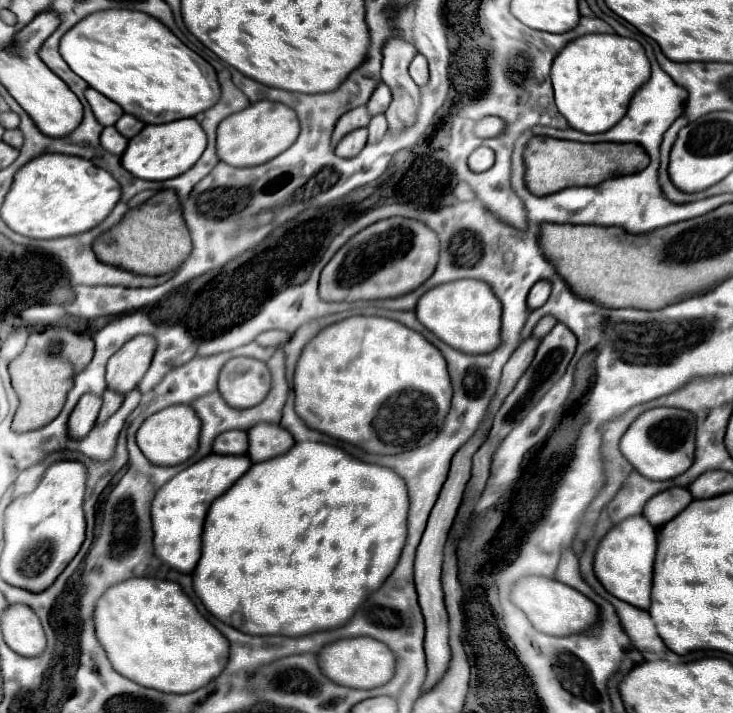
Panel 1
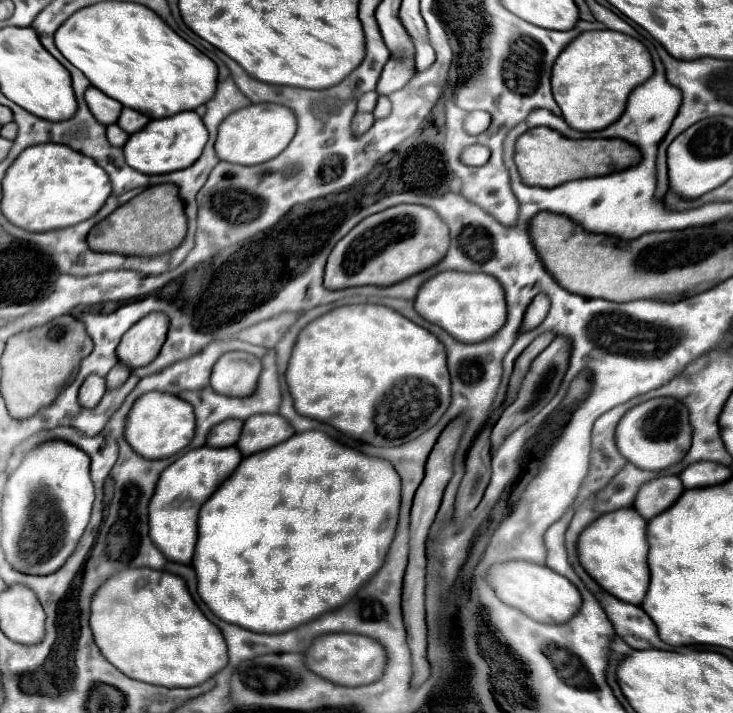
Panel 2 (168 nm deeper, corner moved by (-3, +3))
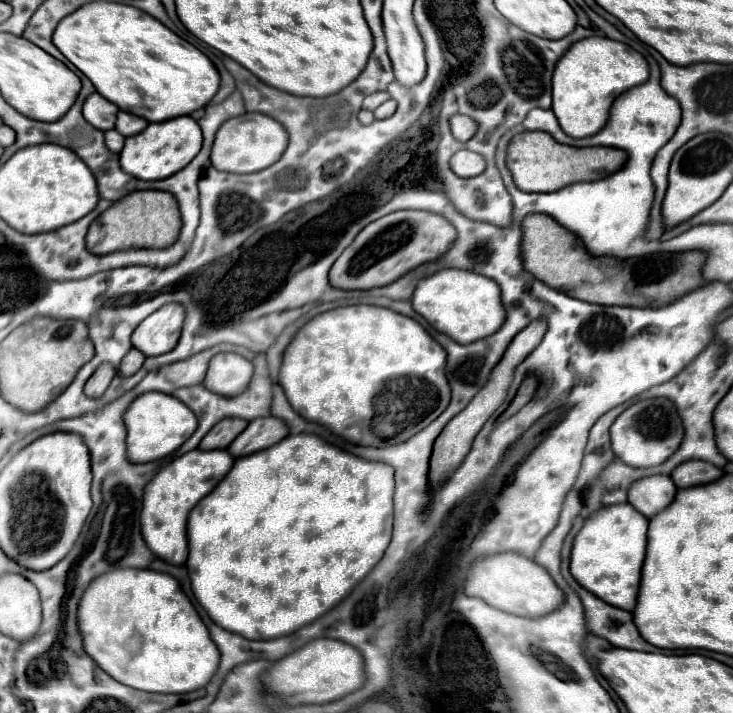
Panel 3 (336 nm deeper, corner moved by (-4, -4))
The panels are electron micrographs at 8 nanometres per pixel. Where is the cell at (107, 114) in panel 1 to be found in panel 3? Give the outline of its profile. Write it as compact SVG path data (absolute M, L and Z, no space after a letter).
M98 92L90 94L84 102L84 118L98 130L112 130L116 124L118 106L110 104L106 98L98 96Z

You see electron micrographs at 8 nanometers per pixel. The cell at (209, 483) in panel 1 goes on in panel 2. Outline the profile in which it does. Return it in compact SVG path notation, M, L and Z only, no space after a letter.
M199 447L183 453L173 461L159 477L153 501L149 501L149 537L169 561L189 565L197 541L197 513L201 505L215 493L215 489L225 481L241 463L243 455L237 447Z

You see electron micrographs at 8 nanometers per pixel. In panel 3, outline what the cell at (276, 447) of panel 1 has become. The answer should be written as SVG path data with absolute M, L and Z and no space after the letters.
M276 416L258 418L248 424L248 428L234 440L234 444L230 444L228 452L234 458L242 458L242 456L266 450L278 444L280 440L284 440L286 436L288 436L288 426L284 424L284 420Z

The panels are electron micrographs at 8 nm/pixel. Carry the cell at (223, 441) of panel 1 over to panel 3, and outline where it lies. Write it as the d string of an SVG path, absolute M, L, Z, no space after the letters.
M220 420L204 438L200 448L202 450L218 450L218 448L228 448L234 438L244 432L244 428L248 426L246 420Z

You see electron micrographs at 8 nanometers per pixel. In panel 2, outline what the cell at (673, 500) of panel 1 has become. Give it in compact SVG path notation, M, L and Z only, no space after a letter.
M665 475L665 477L655 477L653 481L647 481L641 485L637 491L637 497L633 501L633 507L645 517L651 519L659 513L663 513L677 497L683 493L683 485L679 477L675 475Z

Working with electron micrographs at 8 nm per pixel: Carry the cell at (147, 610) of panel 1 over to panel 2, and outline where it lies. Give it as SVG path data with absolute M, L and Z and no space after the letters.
M133 567L109 577L93 593L89 625L101 655L137 681L195 687L227 665L221 631L197 607L185 581L169 571Z

